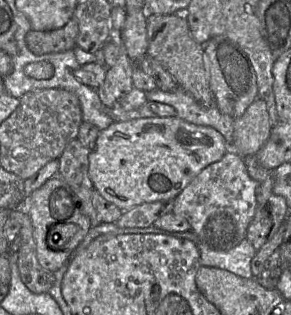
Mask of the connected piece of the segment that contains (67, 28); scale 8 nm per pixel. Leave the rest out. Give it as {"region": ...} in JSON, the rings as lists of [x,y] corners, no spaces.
{"region":[[[73,16],[67,24],[58,29],[49,31],[31,29],[26,35],[26,43],[36,55],[63,52],[76,47],[78,32],[78,22]]]}

